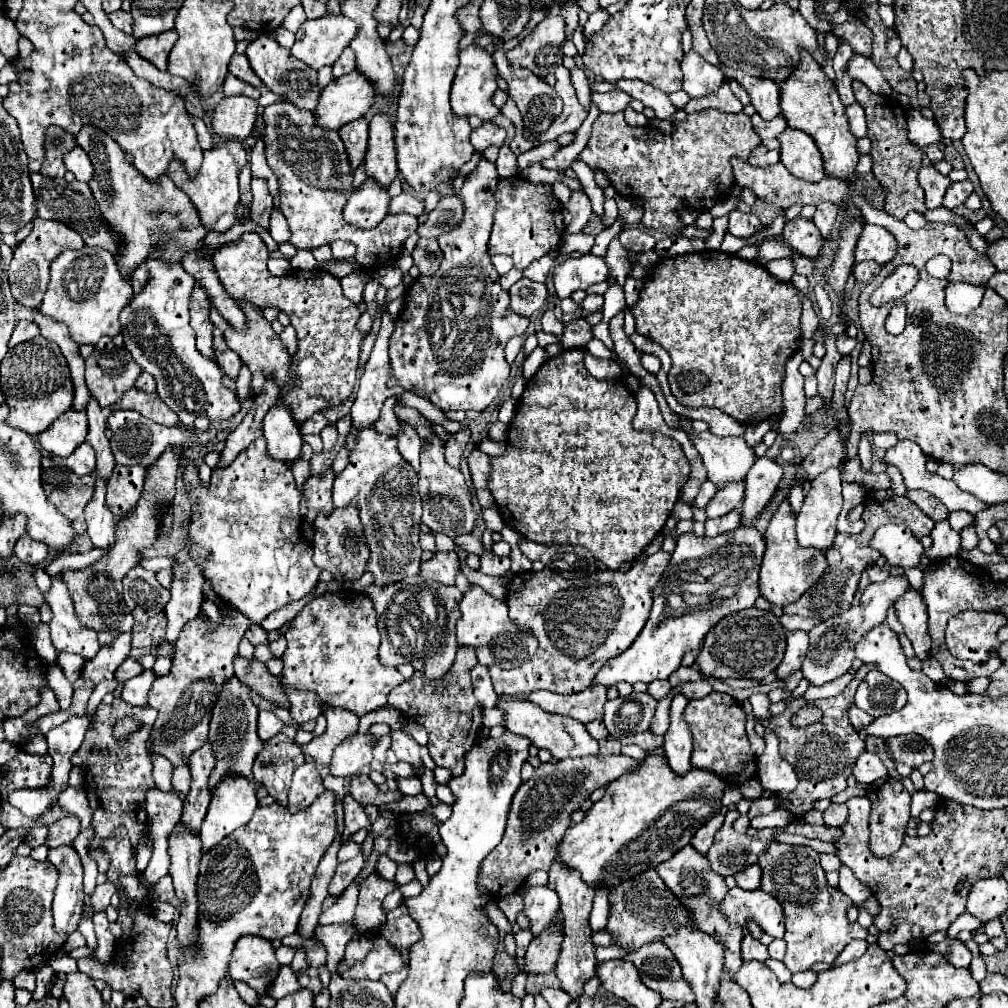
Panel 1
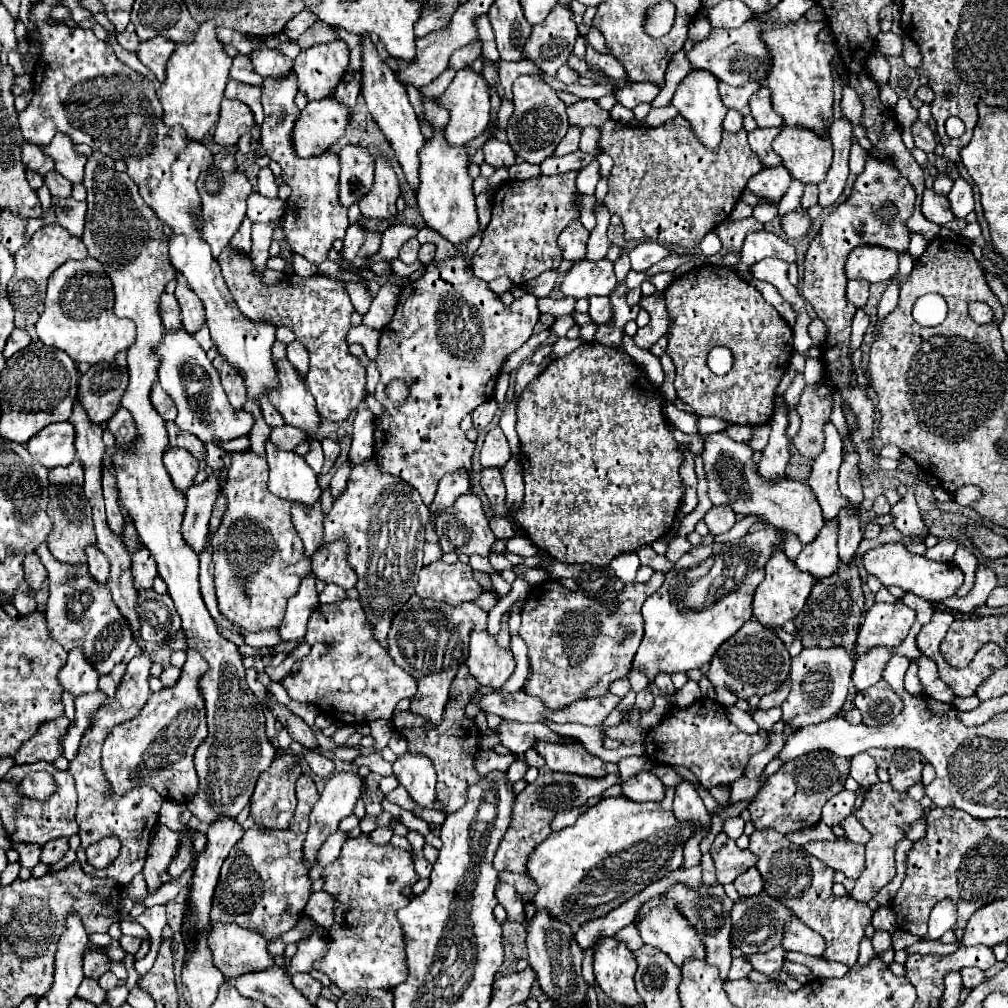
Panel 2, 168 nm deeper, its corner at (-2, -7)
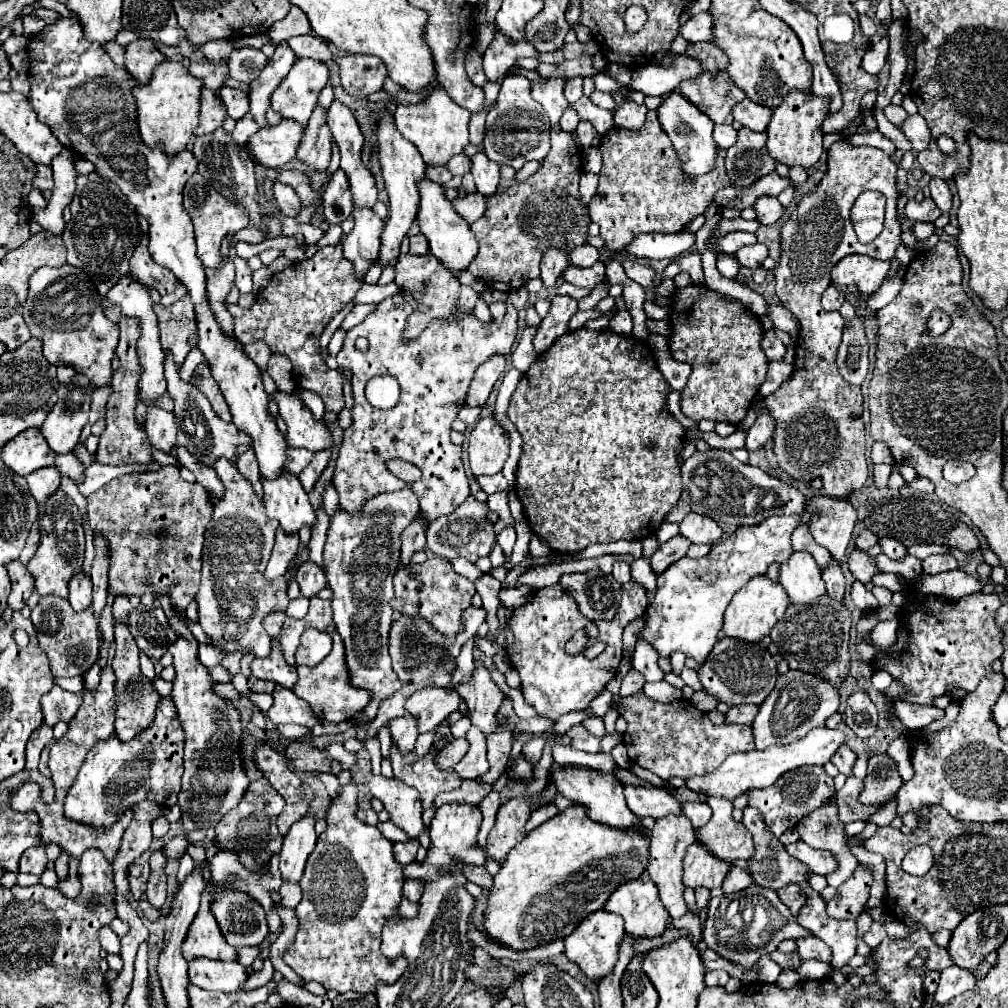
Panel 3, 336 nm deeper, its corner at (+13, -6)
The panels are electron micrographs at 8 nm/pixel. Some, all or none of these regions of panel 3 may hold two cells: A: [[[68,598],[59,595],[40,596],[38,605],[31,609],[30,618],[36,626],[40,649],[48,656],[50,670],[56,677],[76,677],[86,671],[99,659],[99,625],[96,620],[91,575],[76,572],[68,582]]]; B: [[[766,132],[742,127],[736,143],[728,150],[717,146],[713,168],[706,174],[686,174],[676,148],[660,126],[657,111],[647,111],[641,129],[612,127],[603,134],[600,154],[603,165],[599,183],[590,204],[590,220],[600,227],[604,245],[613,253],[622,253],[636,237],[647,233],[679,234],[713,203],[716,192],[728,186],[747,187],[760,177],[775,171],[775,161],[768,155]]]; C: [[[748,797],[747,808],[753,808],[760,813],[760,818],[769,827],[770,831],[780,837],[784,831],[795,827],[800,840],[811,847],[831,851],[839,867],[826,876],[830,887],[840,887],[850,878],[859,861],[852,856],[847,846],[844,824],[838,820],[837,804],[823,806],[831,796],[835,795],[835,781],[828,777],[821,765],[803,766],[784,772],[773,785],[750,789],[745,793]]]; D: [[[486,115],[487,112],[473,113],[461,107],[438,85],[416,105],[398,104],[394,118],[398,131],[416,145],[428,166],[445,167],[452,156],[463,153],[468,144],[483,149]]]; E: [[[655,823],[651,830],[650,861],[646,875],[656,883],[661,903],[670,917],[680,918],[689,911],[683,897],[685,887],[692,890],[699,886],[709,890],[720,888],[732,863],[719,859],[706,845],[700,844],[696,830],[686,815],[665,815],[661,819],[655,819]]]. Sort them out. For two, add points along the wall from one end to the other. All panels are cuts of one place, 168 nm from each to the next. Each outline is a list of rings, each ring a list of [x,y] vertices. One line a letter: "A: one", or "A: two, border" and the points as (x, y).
A: two, border (68, 598), (67, 601), (75, 610), (82, 610), (90, 605)
B: two, border (727, 150), (724, 166), (731, 185)
C: two, border (822, 806), (814, 808), (805, 815), (796, 824), (796, 827)
D: two, border (472, 112), (467, 121), (467, 140), (469, 143)
E: two, border (696, 840), (687, 847), (683, 856), (682, 881), (685, 886)

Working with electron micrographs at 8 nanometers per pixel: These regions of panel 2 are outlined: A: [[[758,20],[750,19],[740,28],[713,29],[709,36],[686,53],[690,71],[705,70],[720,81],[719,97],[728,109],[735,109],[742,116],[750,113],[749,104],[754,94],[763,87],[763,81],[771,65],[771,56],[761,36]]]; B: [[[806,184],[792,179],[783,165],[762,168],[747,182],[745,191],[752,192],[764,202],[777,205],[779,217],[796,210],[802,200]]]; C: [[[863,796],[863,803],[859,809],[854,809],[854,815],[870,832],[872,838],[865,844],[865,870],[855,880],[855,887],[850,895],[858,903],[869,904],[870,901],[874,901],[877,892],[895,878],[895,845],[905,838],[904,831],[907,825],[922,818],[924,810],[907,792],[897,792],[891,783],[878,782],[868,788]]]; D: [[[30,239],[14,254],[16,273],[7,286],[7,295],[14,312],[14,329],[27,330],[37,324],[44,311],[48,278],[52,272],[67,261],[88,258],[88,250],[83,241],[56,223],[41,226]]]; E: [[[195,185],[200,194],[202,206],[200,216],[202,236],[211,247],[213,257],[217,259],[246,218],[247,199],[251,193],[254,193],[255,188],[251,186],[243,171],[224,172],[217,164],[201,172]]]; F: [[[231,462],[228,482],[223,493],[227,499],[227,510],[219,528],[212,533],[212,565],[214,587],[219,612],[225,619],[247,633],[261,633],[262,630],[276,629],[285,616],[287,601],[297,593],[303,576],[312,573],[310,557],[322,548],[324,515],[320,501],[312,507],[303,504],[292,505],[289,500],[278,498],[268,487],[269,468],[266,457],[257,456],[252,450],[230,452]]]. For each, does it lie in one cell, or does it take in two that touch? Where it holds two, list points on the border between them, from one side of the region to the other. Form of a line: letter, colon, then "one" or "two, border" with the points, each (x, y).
A: two, border (762, 82), (753, 79), (739, 85), (720, 83)
B: two, border (792, 179), (784, 192), (777, 205)
C: one
D: one
E: one
F: two, border (292, 505), (289, 510), (290, 521), (302, 541), (302, 552), (309, 557)

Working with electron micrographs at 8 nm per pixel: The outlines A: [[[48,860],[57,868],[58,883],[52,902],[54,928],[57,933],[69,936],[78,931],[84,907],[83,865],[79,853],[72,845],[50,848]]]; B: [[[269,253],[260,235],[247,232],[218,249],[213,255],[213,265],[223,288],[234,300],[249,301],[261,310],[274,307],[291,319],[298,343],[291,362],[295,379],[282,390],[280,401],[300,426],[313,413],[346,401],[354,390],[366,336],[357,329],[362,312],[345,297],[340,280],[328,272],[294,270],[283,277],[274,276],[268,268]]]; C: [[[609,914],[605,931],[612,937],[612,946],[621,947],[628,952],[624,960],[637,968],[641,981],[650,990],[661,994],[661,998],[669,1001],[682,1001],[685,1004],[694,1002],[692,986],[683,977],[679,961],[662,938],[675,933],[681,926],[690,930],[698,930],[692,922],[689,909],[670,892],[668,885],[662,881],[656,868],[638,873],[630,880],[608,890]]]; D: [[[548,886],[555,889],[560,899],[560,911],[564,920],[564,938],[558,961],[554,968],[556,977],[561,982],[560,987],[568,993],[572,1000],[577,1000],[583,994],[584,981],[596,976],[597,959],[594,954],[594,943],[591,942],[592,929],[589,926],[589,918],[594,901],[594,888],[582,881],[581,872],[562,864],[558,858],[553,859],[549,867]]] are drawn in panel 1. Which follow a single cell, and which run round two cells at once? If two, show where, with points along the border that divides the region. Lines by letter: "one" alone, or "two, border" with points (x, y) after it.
A: one
B: one
C: two, border (661, 940), (646, 942), (628, 954)
D: one

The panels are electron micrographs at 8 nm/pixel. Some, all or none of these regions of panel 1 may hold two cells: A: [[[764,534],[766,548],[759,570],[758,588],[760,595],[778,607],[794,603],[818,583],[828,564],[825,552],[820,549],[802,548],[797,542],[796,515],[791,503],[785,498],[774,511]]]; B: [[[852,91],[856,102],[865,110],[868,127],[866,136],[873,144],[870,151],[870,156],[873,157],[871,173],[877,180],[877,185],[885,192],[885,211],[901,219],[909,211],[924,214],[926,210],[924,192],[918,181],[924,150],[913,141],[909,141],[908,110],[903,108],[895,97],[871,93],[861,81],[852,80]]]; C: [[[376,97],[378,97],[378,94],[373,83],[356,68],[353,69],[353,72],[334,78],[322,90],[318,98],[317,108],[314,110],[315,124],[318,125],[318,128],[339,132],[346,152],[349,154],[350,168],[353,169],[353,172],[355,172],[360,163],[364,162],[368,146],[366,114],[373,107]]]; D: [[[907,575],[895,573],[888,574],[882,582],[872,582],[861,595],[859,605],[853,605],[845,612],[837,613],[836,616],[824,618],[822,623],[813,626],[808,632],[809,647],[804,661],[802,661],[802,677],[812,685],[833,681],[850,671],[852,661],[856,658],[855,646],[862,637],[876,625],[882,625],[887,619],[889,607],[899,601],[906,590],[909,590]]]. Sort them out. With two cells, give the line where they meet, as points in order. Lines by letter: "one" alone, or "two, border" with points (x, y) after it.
A: one
B: one
C: two, border (365, 116), (363, 115), (345, 123), (338, 131)
D: one

